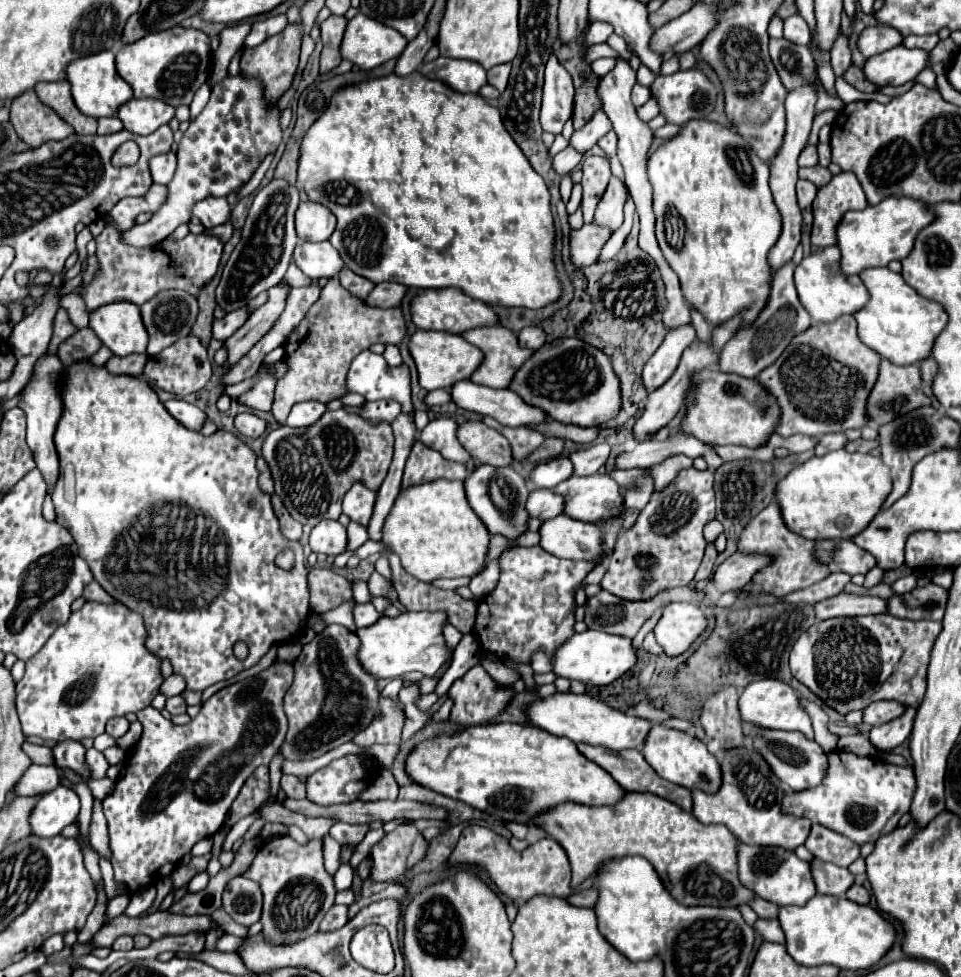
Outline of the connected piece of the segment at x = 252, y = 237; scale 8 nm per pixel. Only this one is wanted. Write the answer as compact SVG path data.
M271 180L261 188L251 204L249 216L243 226L243 236L229 256L221 282L217 286L217 304L225 310L243 308L251 298L277 286L291 262L293 248L297 244L295 234L295 212L299 206L299 190L285 180Z

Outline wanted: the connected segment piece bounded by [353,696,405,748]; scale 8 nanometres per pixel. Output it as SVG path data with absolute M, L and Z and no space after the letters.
M379 698L379 708L373 722L361 730L353 742L361 748L371 744L401 744L401 730L405 724L405 710L393 698Z

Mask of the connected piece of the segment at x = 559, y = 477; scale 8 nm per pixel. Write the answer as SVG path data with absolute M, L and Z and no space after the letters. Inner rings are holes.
M553 458L547 462L539 462L531 474L529 480L535 484L535 488L555 488L559 482L567 480L573 474L573 466L569 458Z

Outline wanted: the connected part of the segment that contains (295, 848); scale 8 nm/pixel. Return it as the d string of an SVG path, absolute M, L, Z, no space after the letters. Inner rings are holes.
M291 836L265 840L251 866L241 876L255 880L263 892L261 934L269 944L287 946L313 936L319 930L325 912L335 904L335 882L323 868L323 850L319 840L309 840L307 844L299 844Z

